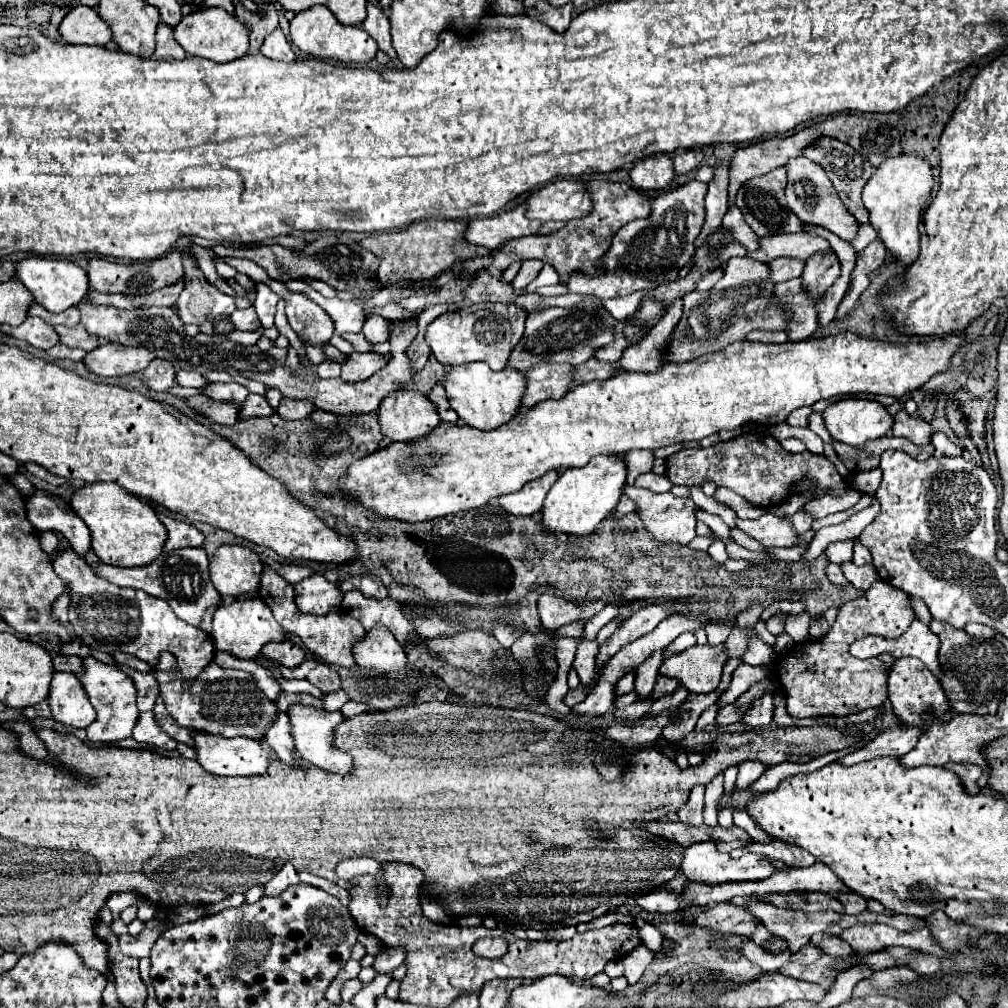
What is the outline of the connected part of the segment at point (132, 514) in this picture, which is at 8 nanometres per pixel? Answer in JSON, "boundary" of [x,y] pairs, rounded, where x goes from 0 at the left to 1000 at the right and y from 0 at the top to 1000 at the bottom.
{"boundary":[[[98,478],[84,480],[70,492],[72,508],[86,520],[90,526],[92,548],[110,562],[144,562],[152,558],[166,536],[166,526],[158,518],[152,502],[140,494],[128,490],[118,480]]]}

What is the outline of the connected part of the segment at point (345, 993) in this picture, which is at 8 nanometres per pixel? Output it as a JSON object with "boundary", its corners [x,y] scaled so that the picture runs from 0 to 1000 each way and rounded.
{"boundary":[[[346,972],[346,974],[342,974],[342,978],[338,980],[338,992],[340,992],[340,994],[346,994],[358,980],[360,980],[360,976],[358,976],[356,972]]]}

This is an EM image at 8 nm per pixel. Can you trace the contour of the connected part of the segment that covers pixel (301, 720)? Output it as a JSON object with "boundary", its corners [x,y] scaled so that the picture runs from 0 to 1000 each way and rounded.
{"boundary":[[[291,698],[285,706],[287,714],[289,714],[289,730],[293,734],[293,742],[299,748],[301,754],[313,758],[314,762],[326,764],[326,766],[336,766],[336,768],[344,768],[350,762],[350,754],[346,748],[340,748],[336,744],[332,744],[328,740],[330,736],[330,722],[340,714],[338,706],[324,706],[324,704],[316,704],[311,700],[303,700],[303,698]]]}

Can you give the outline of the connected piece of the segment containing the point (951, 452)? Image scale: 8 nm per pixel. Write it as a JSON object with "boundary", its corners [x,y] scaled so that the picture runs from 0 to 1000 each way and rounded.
{"boundary":[[[928,429],[924,433],[924,440],[928,444],[928,448],[926,448],[928,454],[934,454],[934,452],[951,452],[955,448],[955,444],[949,442],[947,438],[943,438],[936,429]]]}

